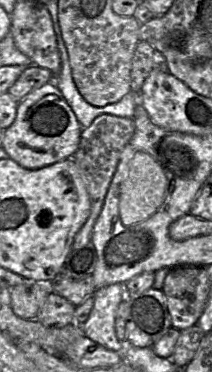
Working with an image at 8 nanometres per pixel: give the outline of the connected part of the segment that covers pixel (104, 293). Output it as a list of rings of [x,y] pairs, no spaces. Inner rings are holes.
[[[121,283],[96,289],[91,313],[80,327],[87,338],[115,352],[120,352],[124,346],[116,336],[115,320],[119,305],[126,294],[124,284]]]

